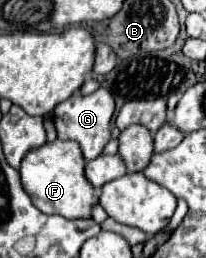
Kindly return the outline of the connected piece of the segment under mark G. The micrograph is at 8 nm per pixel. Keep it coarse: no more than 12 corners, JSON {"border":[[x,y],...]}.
{"border":[[107,88],[53,110],[57,136],[93,160],[111,138]]}

